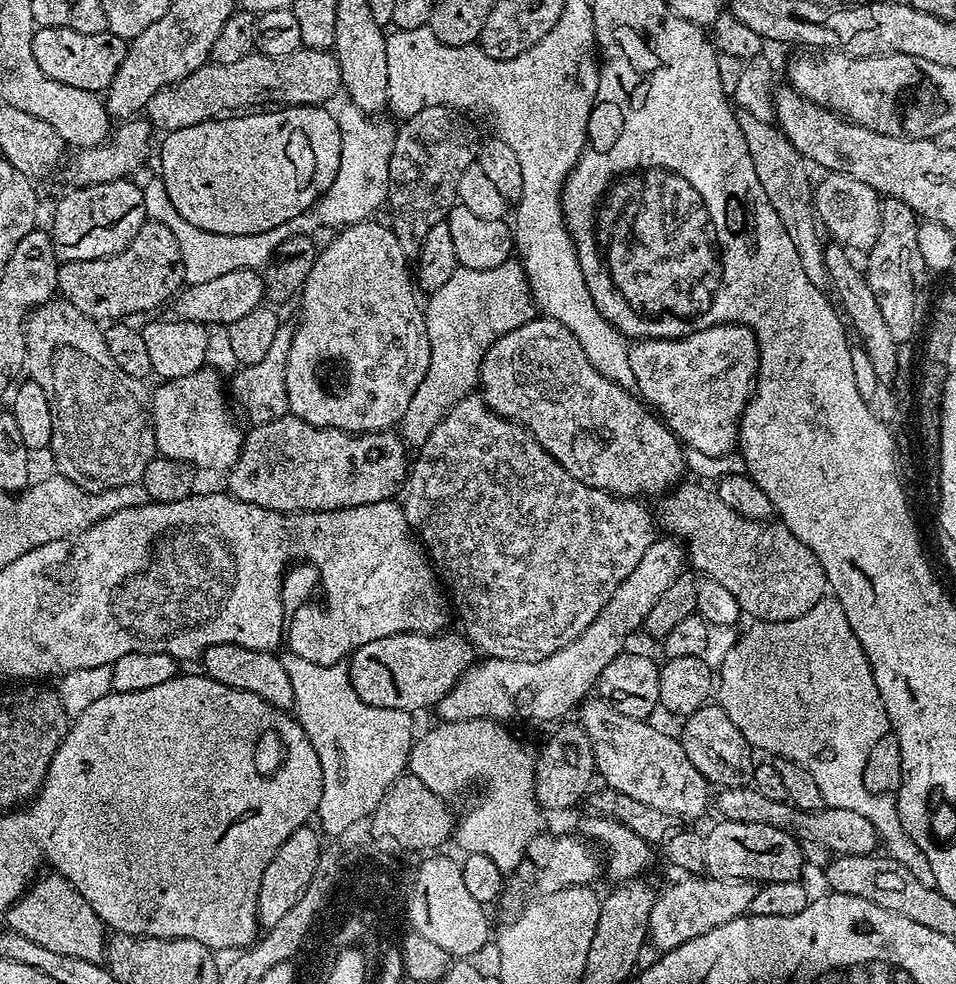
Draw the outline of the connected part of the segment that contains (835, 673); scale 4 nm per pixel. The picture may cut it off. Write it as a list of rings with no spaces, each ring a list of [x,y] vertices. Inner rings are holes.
[[[825,598],[815,604],[806,614],[802,614],[793,620],[778,622],[777,624],[756,622],[751,626],[753,628],[725,654],[724,661],[720,664],[720,697],[718,697],[718,703],[721,708],[726,710],[726,714],[730,714],[730,722],[734,722],[734,726],[738,726],[738,730],[742,730],[742,734],[748,739],[753,749],[760,751],[761,748],[764,752],[772,752],[773,757],[784,757],[805,767],[810,772],[811,777],[815,779],[827,807],[837,808],[838,810],[854,810],[856,813],[862,814],[862,818],[868,819],[870,826],[874,826],[879,843],[887,855],[891,856],[893,860],[897,860],[902,866],[906,866],[906,870],[910,870],[910,874],[914,874],[914,878],[918,878],[918,882],[934,885],[934,870],[930,870],[930,862],[926,862],[926,854],[922,854],[922,850],[918,850],[918,846],[914,846],[912,839],[905,834],[900,815],[896,809],[895,799],[892,796],[879,796],[870,790],[866,790],[866,782],[864,781],[866,757],[869,756],[874,742],[878,742],[878,738],[889,735],[890,725],[886,710],[882,706],[882,698],[878,694],[878,686],[874,682],[874,674],[870,670],[870,662],[866,658],[858,638],[854,638],[854,630],[850,630],[850,622],[846,622],[846,614],[840,603],[834,598]]]

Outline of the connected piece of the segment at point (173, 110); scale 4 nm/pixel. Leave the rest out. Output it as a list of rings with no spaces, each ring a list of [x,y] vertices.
[[[300,47],[294,54],[285,56],[264,56],[254,50],[246,58],[229,64],[202,65],[198,70],[186,74],[178,82],[158,90],[154,98],[150,98],[146,109],[146,119],[153,129],[167,134],[174,130],[182,130],[186,126],[198,126],[203,120],[219,120],[229,114],[251,109],[253,106],[324,106],[336,95],[341,95],[340,71],[335,51],[326,48]]]

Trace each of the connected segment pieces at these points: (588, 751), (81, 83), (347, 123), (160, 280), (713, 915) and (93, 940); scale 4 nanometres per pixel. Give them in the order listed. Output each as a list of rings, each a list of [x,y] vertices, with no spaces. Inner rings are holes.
[[[575,721],[561,723],[554,736],[543,746],[540,756],[537,755],[535,766],[535,803],[542,804],[548,810],[564,810],[574,805],[587,790],[590,780],[595,775],[592,744],[589,736],[581,730]]]
[[[37,28],[32,33],[32,53],[34,62],[54,82],[62,82],[66,86],[78,86],[78,90],[86,90],[97,94],[103,93],[118,72],[122,58],[128,53],[128,44],[113,32],[102,34],[78,34],[73,28]]]
[[[344,102],[340,112],[335,113],[342,138],[342,154],[338,162],[338,174],[334,182],[316,201],[316,220],[324,228],[339,230],[350,224],[375,217],[376,211],[385,207],[387,198],[387,174],[390,171],[390,156],[396,133],[393,125],[379,124],[379,119],[358,110],[350,102]]]
[[[145,222],[118,254],[93,260],[66,260],[58,267],[59,295],[97,322],[120,322],[139,312],[152,312],[185,287],[182,250],[166,226]]]
[[[692,874],[680,879],[684,880],[670,885],[665,892],[661,891],[657,895],[650,910],[648,940],[654,947],[660,948],[656,950],[661,953],[674,950],[682,946],[682,942],[690,942],[690,938],[698,938],[734,918],[745,915],[757,889],[753,881],[738,878],[713,880],[700,874]]]
[[[55,874],[47,875],[33,879],[28,891],[6,909],[7,927],[30,938],[30,942],[38,942],[38,946],[46,946],[46,950],[53,954],[101,963],[106,956],[106,926],[98,914],[94,914],[90,902],[76,892],[76,887],[69,880]]]

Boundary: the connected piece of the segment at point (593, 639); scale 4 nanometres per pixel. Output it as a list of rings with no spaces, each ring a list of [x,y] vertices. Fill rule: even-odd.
[[[653,539],[646,554],[642,554],[642,559],[638,561],[638,566],[634,566],[634,570],[630,570],[630,574],[616,587],[612,597],[602,606],[602,610],[594,618],[594,622],[590,622],[590,626],[586,626],[586,630],[582,630],[580,637],[574,642],[570,642],[570,646],[562,646],[562,650],[558,650],[554,654],[550,654],[550,658],[542,658],[538,662],[493,660],[491,658],[481,659],[481,664],[480,661],[474,662],[461,674],[456,685],[443,696],[440,703],[435,705],[434,712],[440,715],[439,719],[444,722],[462,722],[463,720],[563,721],[568,716],[567,712],[571,708],[573,711],[580,701],[597,687],[602,670],[606,670],[606,666],[610,666],[610,662],[614,662],[614,658],[618,658],[621,652],[625,651],[627,644],[624,643],[631,638],[632,632],[641,631],[646,614],[650,614],[650,610],[654,610],[654,602],[658,602],[658,598],[662,598],[662,594],[666,594],[666,590],[670,590],[673,582],[678,582],[678,578],[685,575],[686,556],[681,545],[675,539],[663,539]]]

